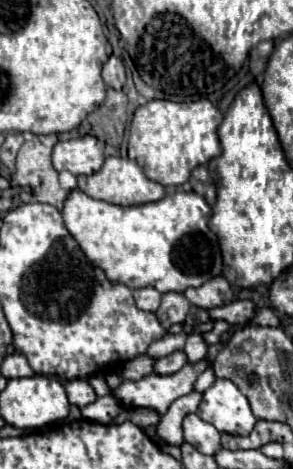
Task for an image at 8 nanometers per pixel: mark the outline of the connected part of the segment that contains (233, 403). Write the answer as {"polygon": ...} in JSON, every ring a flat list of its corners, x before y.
{"polygon":[[216,379,214,385,204,391,198,417,228,435,250,435,258,423,248,399,230,379]]}

